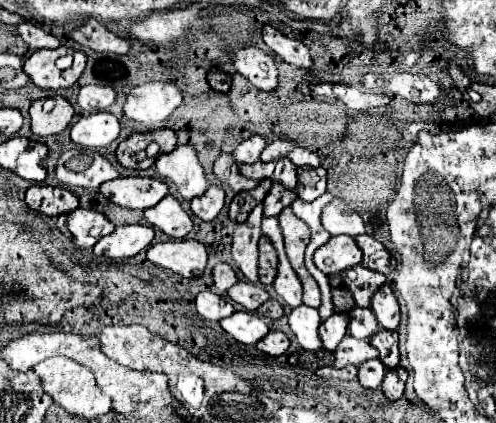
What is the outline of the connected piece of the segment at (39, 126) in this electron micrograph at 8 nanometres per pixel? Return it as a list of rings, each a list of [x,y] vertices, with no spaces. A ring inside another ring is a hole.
[[[56,96],[56,98],[42,98],[32,102],[30,106],[30,128],[36,136],[52,136],[52,134],[60,134],[72,120],[74,108],[70,106],[68,100]],[[46,104],[52,104],[52,108],[48,110]]]

